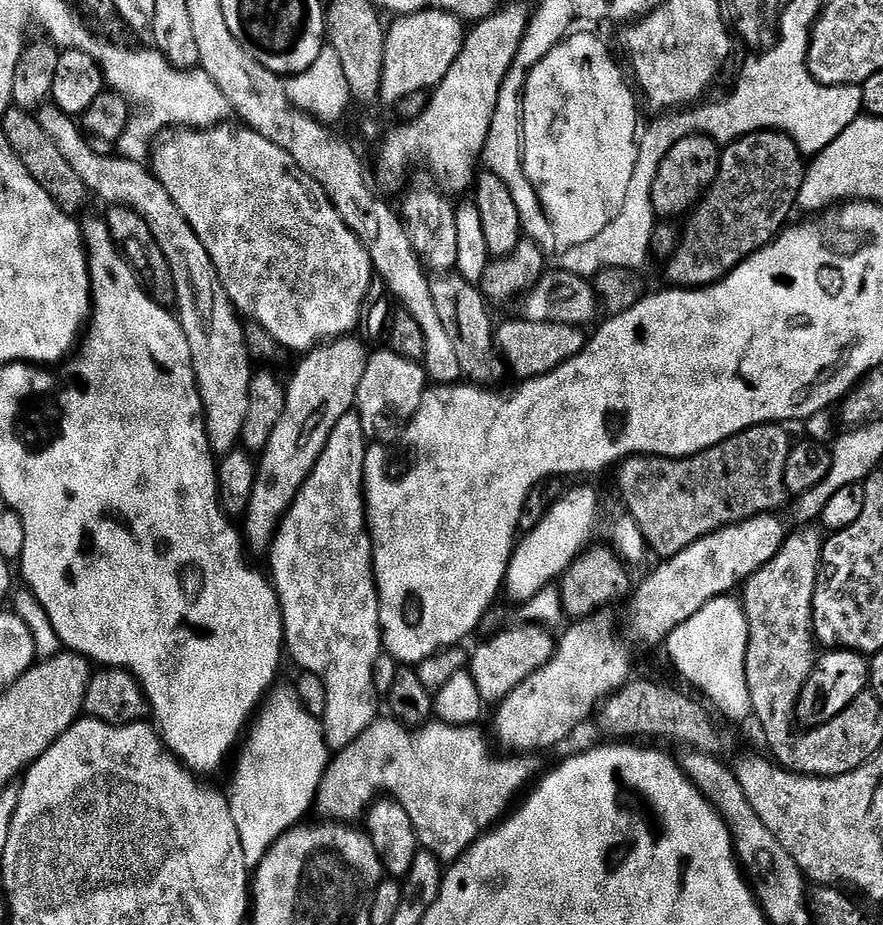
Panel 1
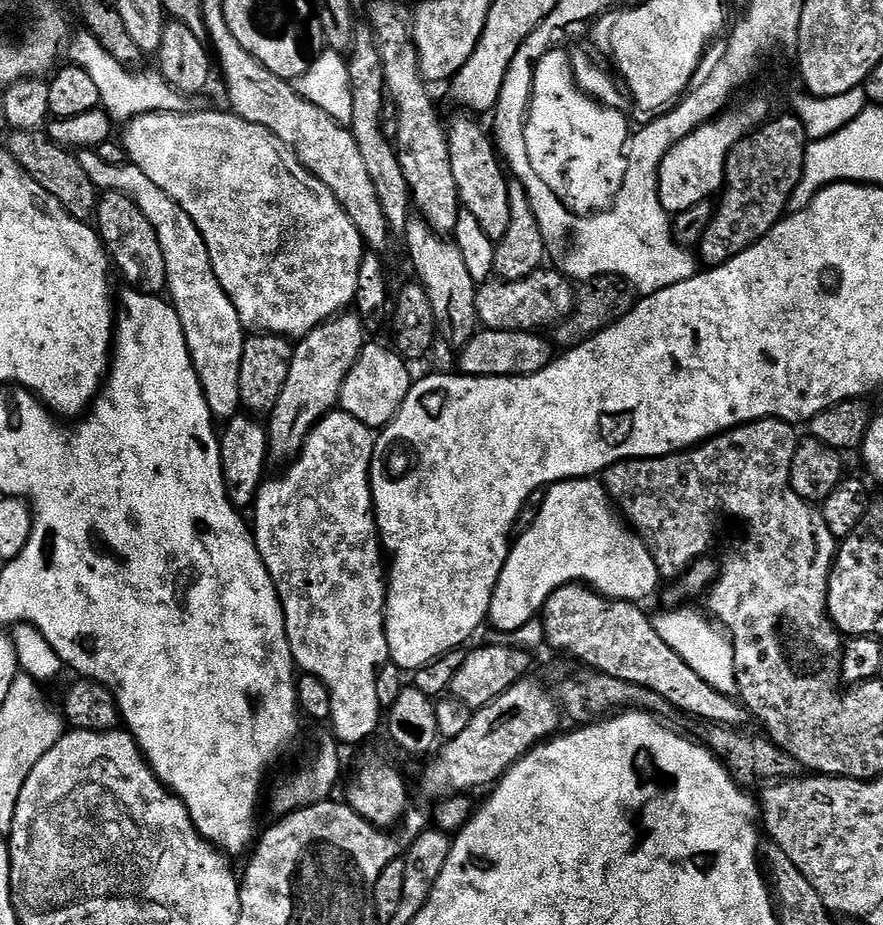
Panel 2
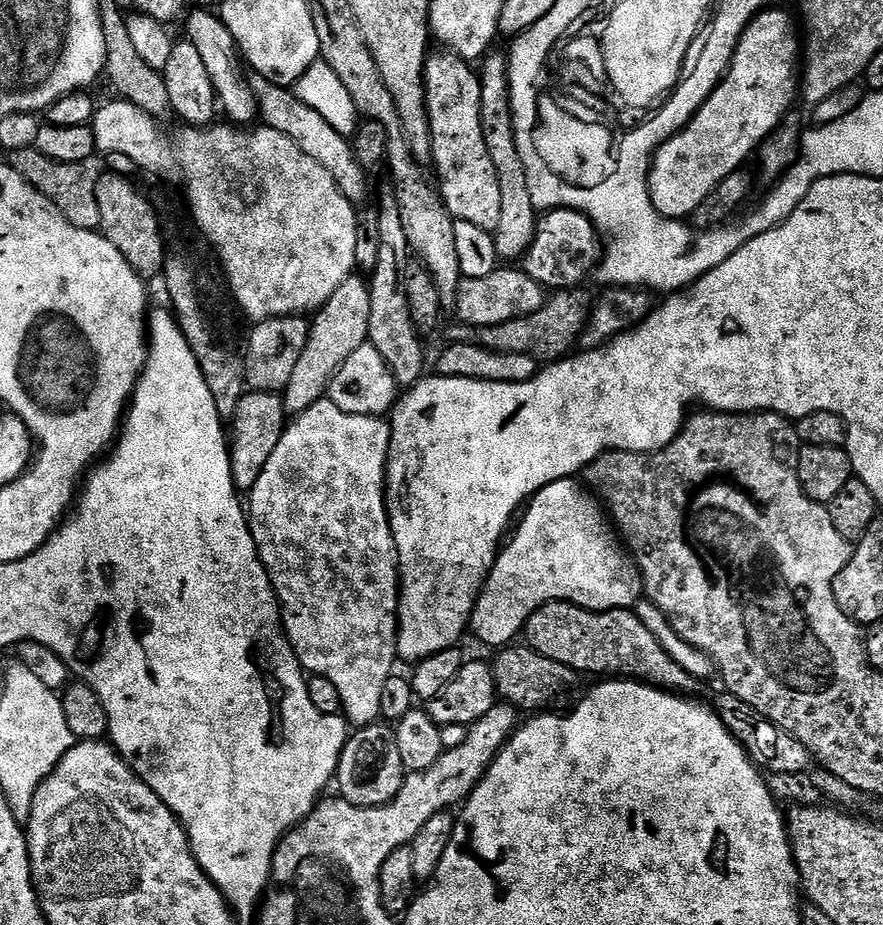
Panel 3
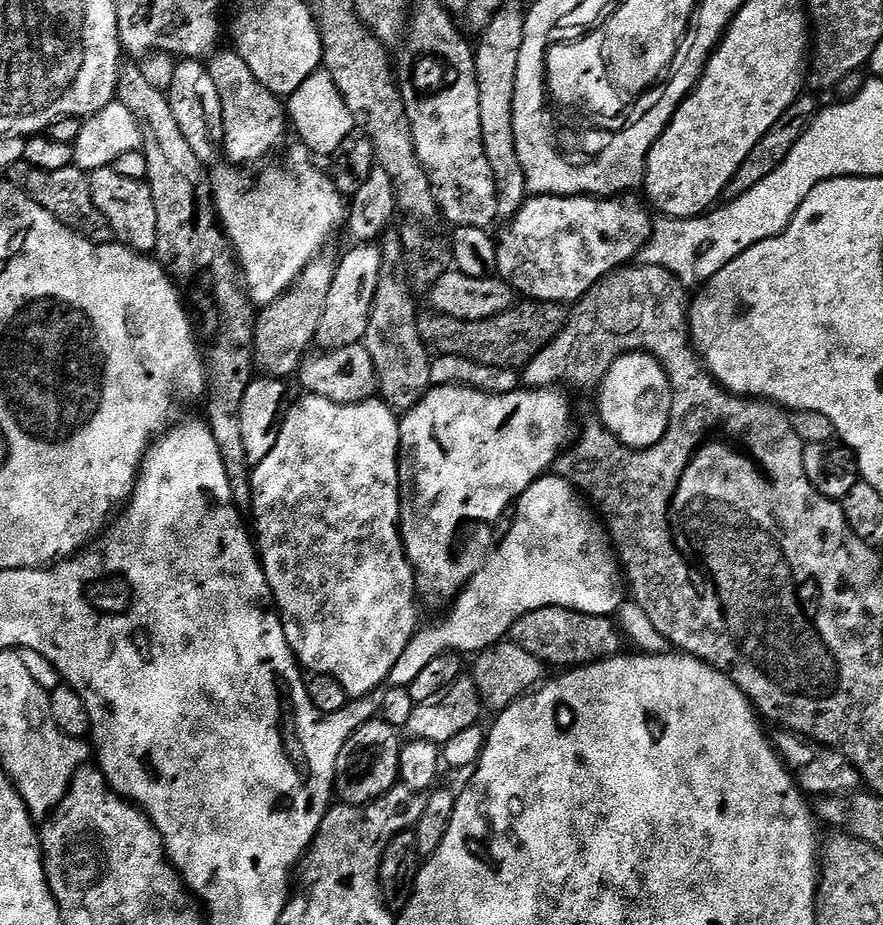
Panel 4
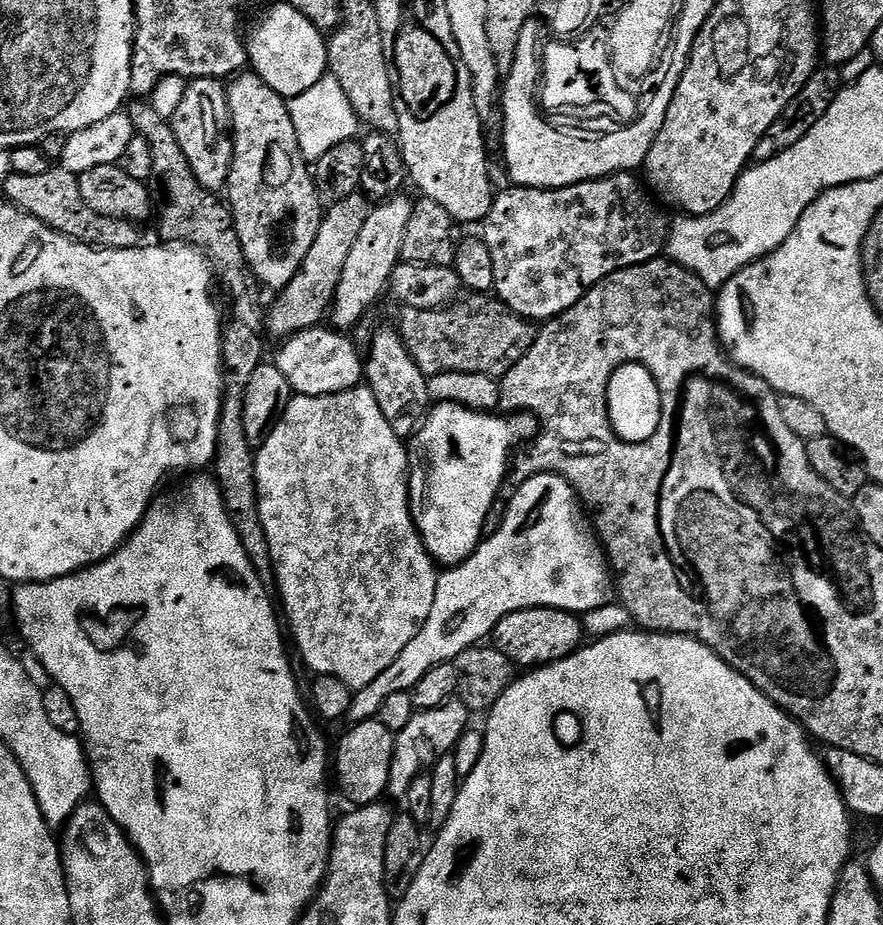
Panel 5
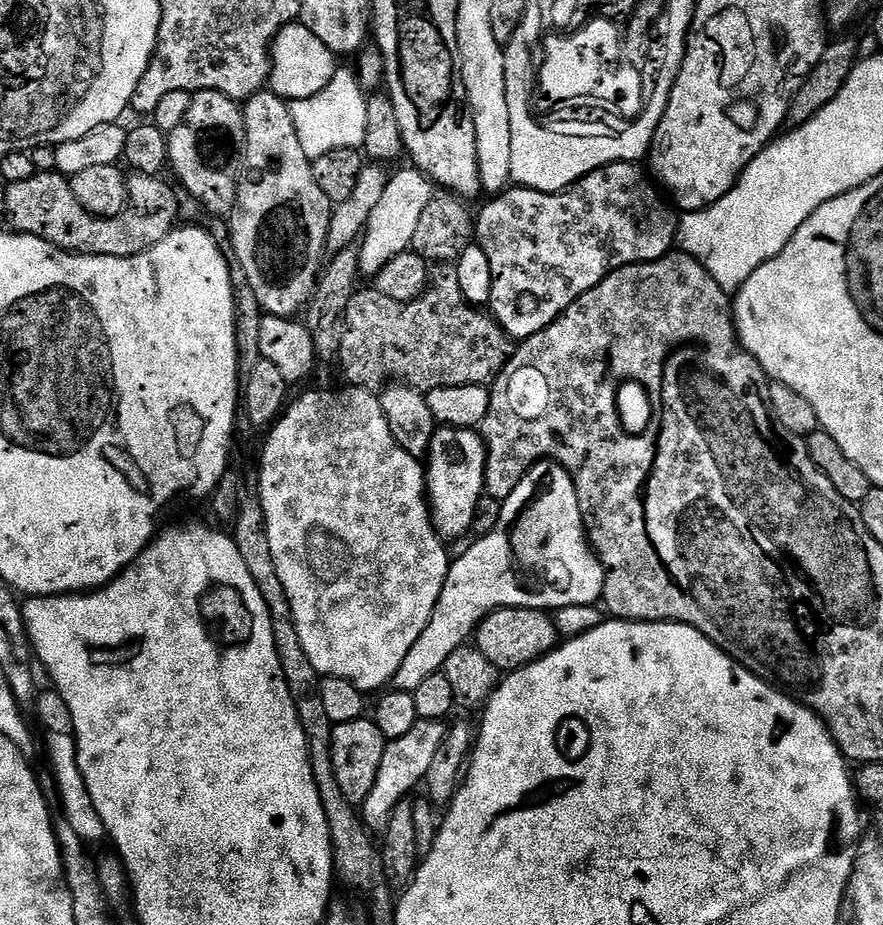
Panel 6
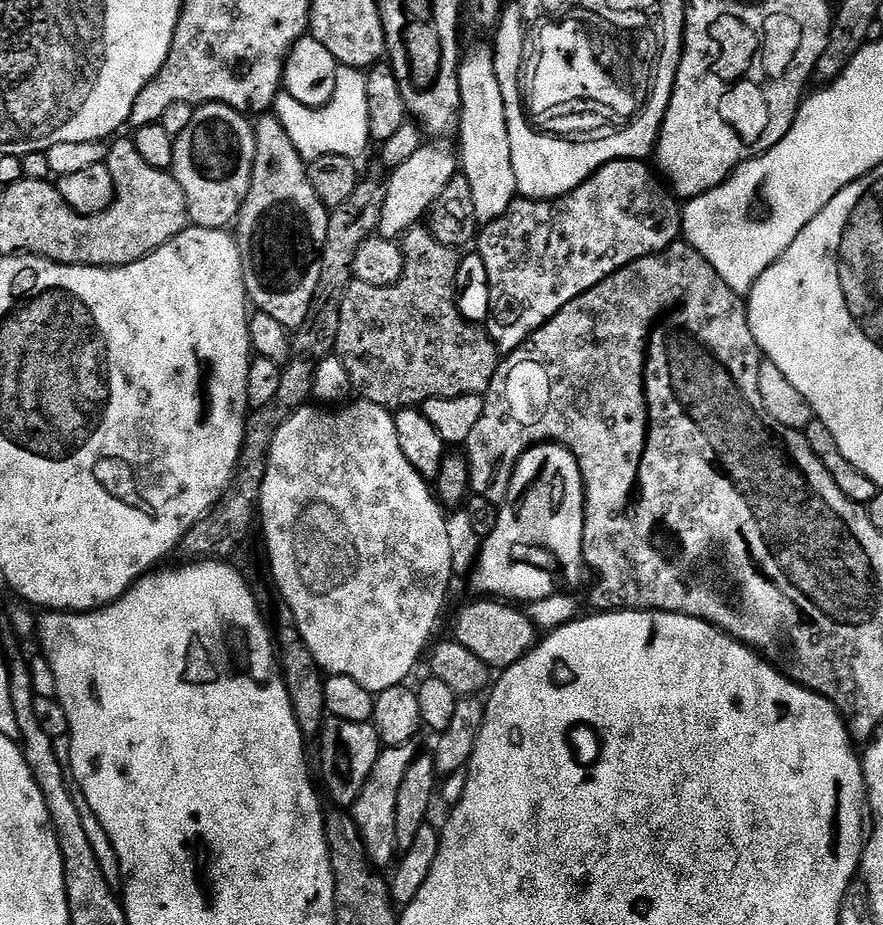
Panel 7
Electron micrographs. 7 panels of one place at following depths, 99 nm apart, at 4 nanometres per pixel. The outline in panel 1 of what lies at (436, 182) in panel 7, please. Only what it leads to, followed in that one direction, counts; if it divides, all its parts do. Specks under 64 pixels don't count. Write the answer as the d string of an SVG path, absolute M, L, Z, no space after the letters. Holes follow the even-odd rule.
M349 334L339 336L337 340L326 340L317 344L310 352L299 357L300 365L292 372L292 381L286 384L286 406L282 410L282 418L278 418L278 426L274 426L274 434L263 452L259 453L256 466L254 494L250 494L250 506L242 517L242 539L247 551L267 553L272 547L272 539L280 529L280 521L288 513L288 508L306 482L306 478L314 470L334 426L356 406L358 386L362 382L362 374L366 374L366 362L370 355L363 339Z

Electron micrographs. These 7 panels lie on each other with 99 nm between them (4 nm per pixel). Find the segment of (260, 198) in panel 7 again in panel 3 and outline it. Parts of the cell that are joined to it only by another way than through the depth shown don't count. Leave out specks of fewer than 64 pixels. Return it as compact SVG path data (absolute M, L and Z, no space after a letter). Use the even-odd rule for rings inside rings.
M189 11L183 21L183 23L185 22L184 28L188 31L186 40L187 43L194 46L194 50L198 50L198 55L206 66L210 86L214 86L219 111L222 113L223 119L233 126L255 125L260 107L254 98L254 90L248 85L246 64L241 57L240 49L236 47L234 34L230 34L230 30L215 11L200 11Z

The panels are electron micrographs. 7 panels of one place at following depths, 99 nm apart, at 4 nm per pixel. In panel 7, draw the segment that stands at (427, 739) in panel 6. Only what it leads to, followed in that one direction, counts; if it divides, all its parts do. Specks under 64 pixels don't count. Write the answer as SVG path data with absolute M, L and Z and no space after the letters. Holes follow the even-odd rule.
M415 743L393 748L381 747L378 762L374 762L374 770L370 770L370 778L366 778L362 794L358 794L350 809L351 822L355 825L355 832L363 844L364 853L380 870L384 870L388 863L391 865L398 852L395 838L395 806L402 778L405 777L406 770L410 769L410 764L417 758L416 747ZM392 855L394 855L393 860Z

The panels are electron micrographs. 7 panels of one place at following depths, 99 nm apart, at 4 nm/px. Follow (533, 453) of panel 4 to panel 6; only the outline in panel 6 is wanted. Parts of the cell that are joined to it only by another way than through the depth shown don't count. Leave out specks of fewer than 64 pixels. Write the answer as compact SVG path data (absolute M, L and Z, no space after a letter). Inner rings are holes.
M437 427L426 457L426 495L432 525L441 540L451 542L464 536L476 520L480 496L485 495L484 471L488 448L479 431L471 428Z

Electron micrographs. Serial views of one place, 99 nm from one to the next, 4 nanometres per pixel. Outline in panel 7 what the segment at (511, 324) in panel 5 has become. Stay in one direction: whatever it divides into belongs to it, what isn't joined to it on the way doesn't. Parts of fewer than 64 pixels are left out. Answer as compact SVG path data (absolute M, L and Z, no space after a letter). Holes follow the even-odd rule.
M417 226L404 233L402 253L404 269L398 282L379 288L353 279L342 298L335 355L346 366L349 385L360 391L359 399L389 410L423 406L430 398L483 396L500 367L501 357L487 331L464 320L456 305L454 285L461 253L438 242L428 226Z

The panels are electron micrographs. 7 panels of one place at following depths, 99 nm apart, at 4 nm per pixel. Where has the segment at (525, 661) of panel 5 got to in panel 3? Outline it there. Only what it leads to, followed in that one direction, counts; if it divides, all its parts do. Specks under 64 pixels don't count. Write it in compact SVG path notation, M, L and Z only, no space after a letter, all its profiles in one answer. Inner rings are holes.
M551 600L549 604L542 605L530 618L524 623L522 633L527 647L533 648L538 654L546 658L554 658L554 662L562 662L562 666L570 666L579 674L589 672L592 678L627 678L629 680L638 680L641 684L650 684L654 688L662 688L665 692L674 692L677 694L692 694L698 684L697 677L692 676L646 630L646 622L636 616L635 611L627 608L611 608L605 612L595 612L589 608L583 608L577 604L571 604L568 600Z

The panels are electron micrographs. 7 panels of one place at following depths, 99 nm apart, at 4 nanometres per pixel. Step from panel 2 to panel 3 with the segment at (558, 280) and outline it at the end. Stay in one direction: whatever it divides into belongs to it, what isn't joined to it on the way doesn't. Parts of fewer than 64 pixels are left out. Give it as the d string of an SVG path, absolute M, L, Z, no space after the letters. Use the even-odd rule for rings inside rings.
M497 266L486 278L461 279L454 312L460 315L459 323L469 328L502 326L502 322L526 318L534 310L542 310L545 299L545 288L519 267Z

